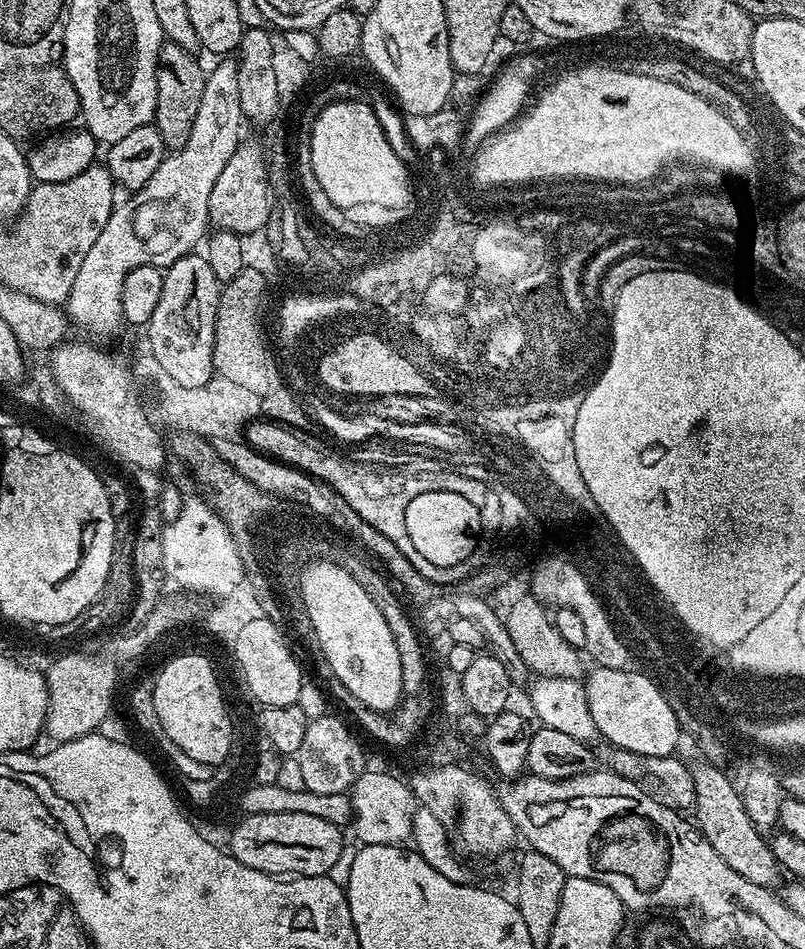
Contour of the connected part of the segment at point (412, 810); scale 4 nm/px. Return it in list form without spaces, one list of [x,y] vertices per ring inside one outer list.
[[[365,770],[352,785],[350,797],[352,809],[350,828],[356,831],[361,845],[394,844],[400,846],[411,837],[412,819],[416,813],[418,801],[403,779],[399,780],[398,777],[391,776],[388,772]]]

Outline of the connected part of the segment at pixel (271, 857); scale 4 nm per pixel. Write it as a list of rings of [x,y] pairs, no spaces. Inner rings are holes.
[[[254,813],[242,820],[232,828],[232,857],[267,876],[326,876],[344,852],[342,828],[325,818],[302,813]]]

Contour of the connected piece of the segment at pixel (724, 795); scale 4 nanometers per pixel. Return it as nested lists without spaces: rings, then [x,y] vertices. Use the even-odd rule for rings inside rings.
[[[704,767],[696,772],[693,784],[696,795],[695,823],[706,838],[706,842],[710,842],[710,846],[718,854],[718,858],[722,858],[722,862],[726,862],[730,870],[742,874],[742,878],[750,878],[750,882],[765,886],[775,885],[775,880],[782,876],[782,869],[774,858],[769,841],[763,840],[765,837],[762,832],[752,824],[746,814],[734,780],[724,780],[722,776],[717,775],[717,772]]]

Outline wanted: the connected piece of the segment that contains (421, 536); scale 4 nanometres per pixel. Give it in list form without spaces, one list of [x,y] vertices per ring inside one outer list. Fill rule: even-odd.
[[[452,490],[418,494],[406,506],[406,534],[408,543],[434,566],[455,566],[477,551],[476,530],[481,527],[480,509],[462,494]]]

